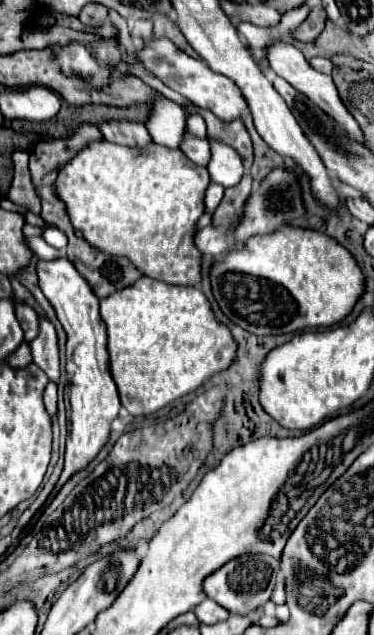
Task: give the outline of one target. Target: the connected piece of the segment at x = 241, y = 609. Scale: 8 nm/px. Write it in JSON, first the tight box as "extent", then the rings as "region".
{"extent":[205,555,279,615],"region":[[[241,555],[205,579],[205,595],[223,605],[231,615],[251,615],[263,607],[275,589],[279,575],[279,561],[267,555]]]}

